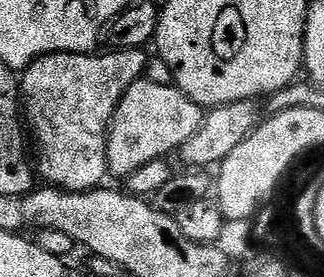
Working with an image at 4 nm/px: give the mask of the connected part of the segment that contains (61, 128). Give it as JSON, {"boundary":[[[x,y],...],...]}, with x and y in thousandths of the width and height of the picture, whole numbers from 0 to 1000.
{"boundary":[[[426,166],[414,173],[377,173],[367,188],[327,188],[318,202],[306,195],[265,195],[250,209],[235,209],[222,188],[176,188],[123,206],[120,217],[99,220],[62,274],[62,361],[74,379],[74,419],[86,437],[86,462],[105,473],[105,505],[117,516],[117,592],[111,578],[111,621],[120,639],[130,635],[145,668],[188,682],[198,693],[278,693],[287,679],[306,675],[318,661],[315,646],[330,646],[333,610],[327,603],[327,487],[340,477],[340,444],[352,422],[352,404],[364,394],[364,375],[383,354],[392,325],[414,307],[423,289],[441,285],[457,227],[457,202],[448,202],[441,177]]]}

